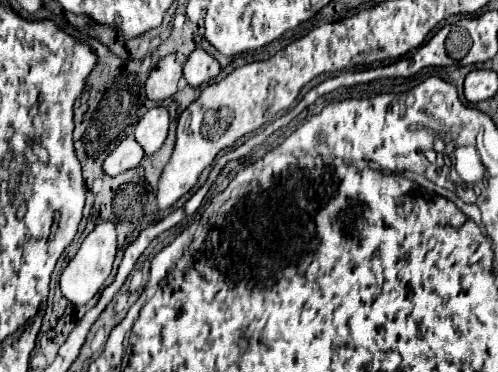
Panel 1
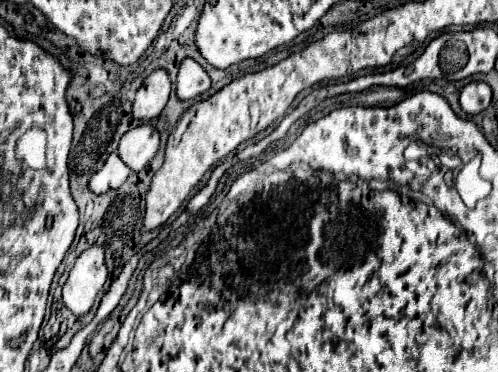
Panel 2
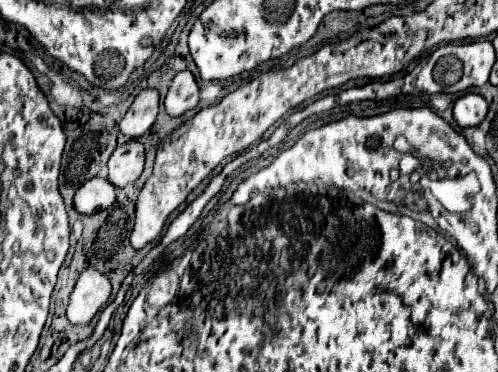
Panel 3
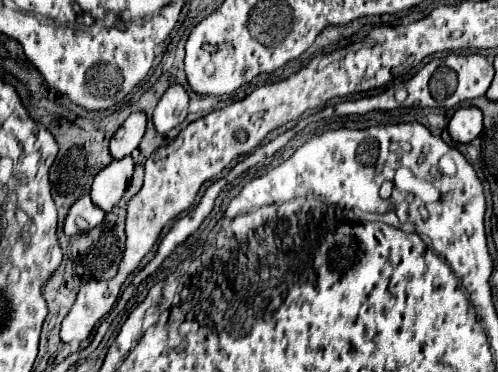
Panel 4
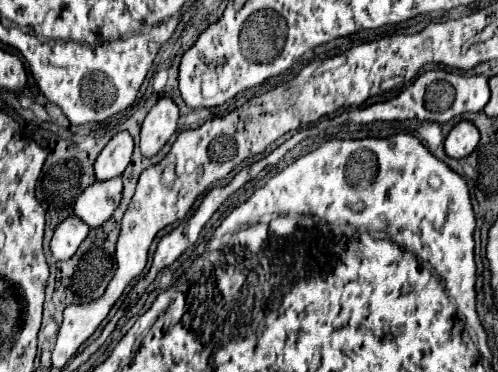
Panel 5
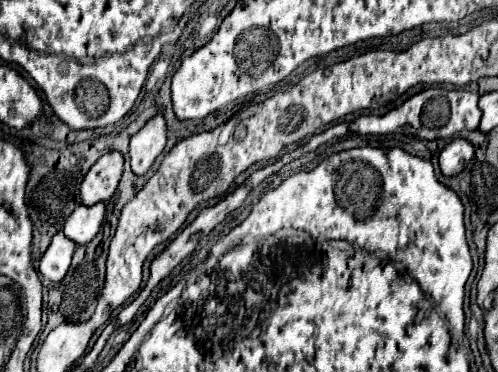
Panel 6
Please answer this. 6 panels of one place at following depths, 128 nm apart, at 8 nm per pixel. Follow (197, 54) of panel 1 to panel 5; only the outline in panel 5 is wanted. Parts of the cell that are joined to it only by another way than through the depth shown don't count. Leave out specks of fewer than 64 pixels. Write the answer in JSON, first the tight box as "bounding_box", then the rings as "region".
{"bounding_box":[140,98,180,156],"region":[[[160,98],[154,108],[148,112],[142,132],[140,132],[140,150],[142,156],[154,156],[166,140],[176,132],[180,120],[180,108],[174,104],[172,98]]]}

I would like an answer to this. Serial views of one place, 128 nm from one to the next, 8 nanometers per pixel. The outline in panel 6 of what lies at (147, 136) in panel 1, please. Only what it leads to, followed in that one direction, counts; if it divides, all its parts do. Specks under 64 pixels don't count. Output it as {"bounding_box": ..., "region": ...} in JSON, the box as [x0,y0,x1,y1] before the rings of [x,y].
{"bounding_box":[64,202,106,244],"region":[[[98,202],[92,206],[78,204],[76,210],[68,216],[64,224],[64,234],[76,244],[88,244],[100,230],[106,216],[106,202]]]}

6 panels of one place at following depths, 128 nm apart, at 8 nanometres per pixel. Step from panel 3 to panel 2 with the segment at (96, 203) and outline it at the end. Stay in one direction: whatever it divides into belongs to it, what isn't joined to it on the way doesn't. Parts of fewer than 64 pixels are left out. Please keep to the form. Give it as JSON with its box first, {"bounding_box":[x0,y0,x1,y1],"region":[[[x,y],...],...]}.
{"bounding_box":[90,152,132,194],"region":[[[112,152],[106,160],[106,164],[90,178],[90,190],[96,194],[116,190],[122,186],[122,182],[128,178],[132,170],[122,162],[118,152]]]}

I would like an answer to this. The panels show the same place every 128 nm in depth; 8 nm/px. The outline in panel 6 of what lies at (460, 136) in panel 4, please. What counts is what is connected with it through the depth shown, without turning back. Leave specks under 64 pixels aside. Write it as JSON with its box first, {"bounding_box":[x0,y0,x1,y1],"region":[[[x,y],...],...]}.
{"bounding_box":[440,138,474,176],"region":[[[454,138],[440,152],[440,168],[446,176],[454,176],[456,172],[464,170],[472,156],[474,156],[472,142],[468,142],[466,138]]]}

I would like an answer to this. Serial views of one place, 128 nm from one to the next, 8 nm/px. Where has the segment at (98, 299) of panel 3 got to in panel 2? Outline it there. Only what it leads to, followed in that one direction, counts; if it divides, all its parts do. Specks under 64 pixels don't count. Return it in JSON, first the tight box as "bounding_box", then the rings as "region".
{"bounding_box":[62,246,102,316],"region":[[[92,246],[86,248],[72,266],[68,280],[62,288],[64,304],[76,314],[82,316],[92,308],[98,292],[102,290],[102,274],[96,274],[96,260],[92,260]]]}

